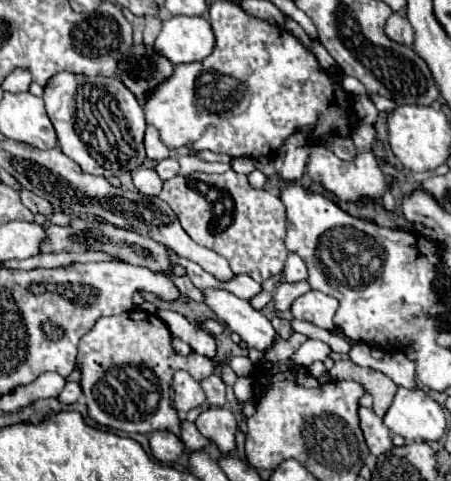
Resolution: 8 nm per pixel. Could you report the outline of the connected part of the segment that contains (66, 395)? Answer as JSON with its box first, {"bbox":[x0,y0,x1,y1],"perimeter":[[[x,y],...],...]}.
{"bbox":[57,383,83,405],"perimeter":[[[67,383],[67,385],[63,387],[63,391],[59,393],[57,399],[59,399],[63,405],[71,405],[71,403],[79,401],[81,397],[83,397],[83,393],[81,393],[79,383]]]}

